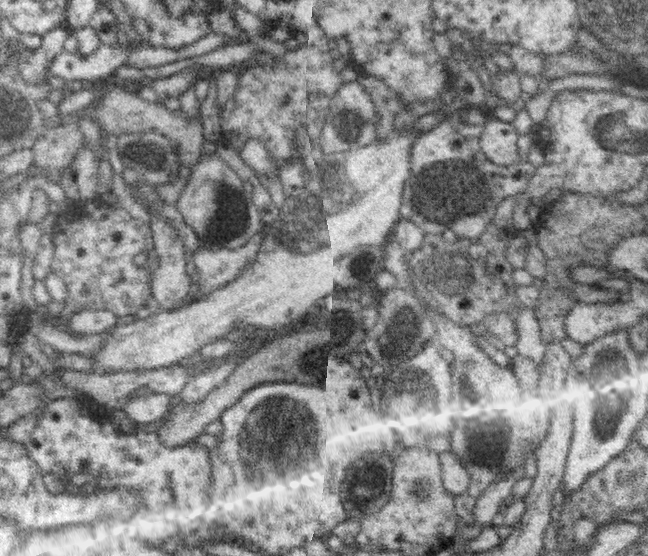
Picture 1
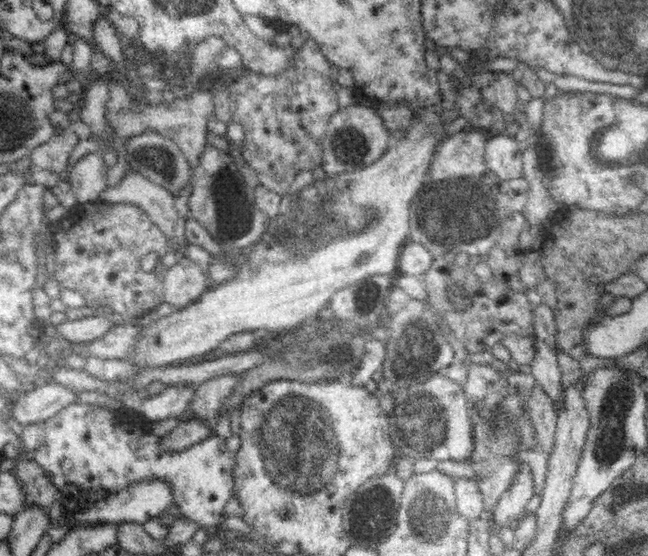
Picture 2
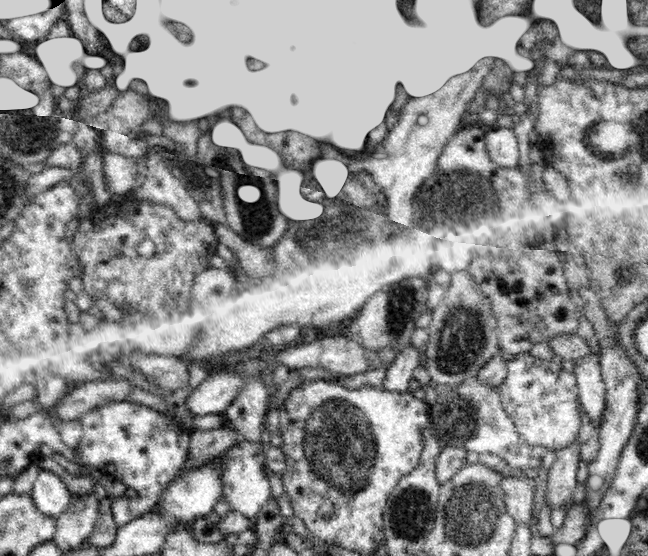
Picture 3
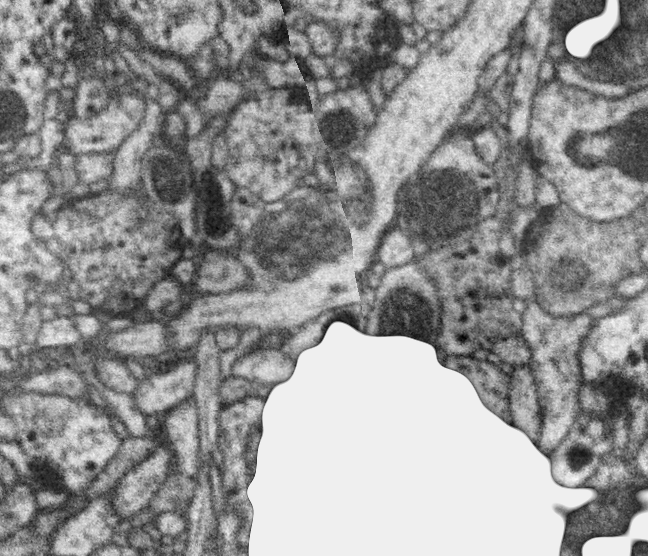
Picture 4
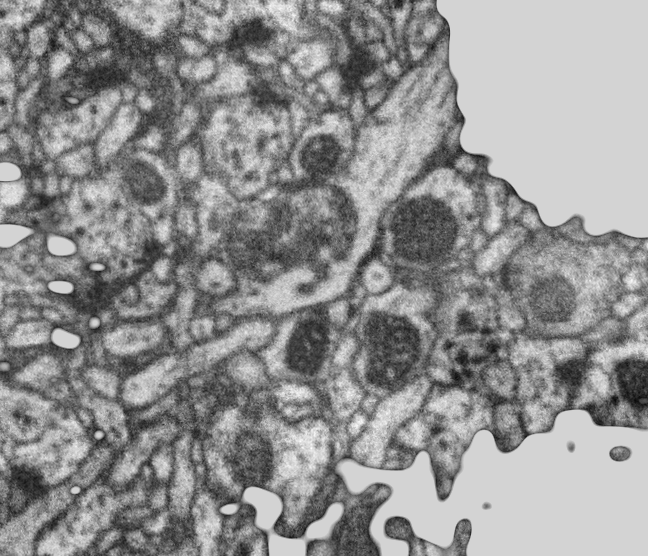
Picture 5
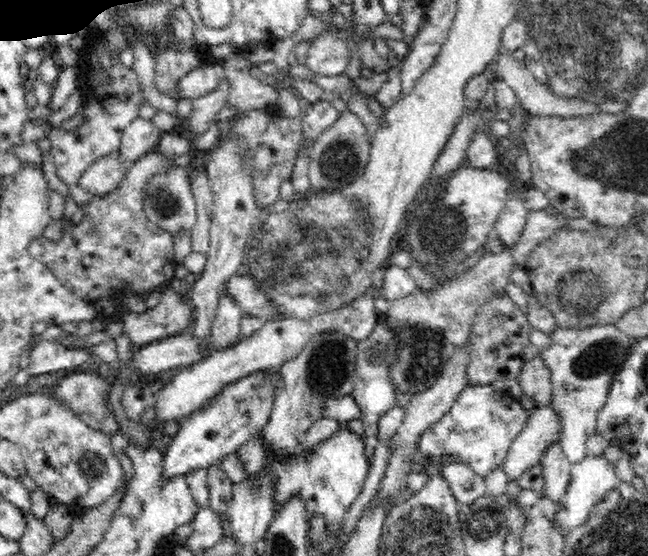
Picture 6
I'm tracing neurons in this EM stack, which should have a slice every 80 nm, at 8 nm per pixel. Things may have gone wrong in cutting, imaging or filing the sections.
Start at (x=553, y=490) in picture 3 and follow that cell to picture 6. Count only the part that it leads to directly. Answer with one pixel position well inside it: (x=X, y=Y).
(x=543, y=427)

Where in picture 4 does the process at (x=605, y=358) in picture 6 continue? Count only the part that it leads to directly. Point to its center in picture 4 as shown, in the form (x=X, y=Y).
(x=555, y=342)

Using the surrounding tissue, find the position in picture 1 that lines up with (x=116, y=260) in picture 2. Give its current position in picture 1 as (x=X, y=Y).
(x=108, y=253)

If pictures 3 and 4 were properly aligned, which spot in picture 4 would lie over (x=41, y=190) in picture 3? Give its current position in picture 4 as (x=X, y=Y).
(x=6, y=185)

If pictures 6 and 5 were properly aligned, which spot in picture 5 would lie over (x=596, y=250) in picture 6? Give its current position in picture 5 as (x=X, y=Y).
(x=576, y=254)

